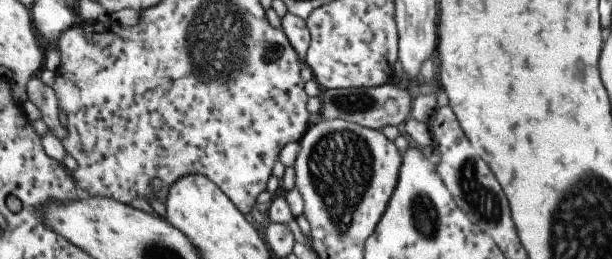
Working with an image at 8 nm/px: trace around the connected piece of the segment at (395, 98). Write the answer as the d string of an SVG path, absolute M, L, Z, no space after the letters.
M385 85L371 89L323 89L319 93L320 120L336 119L358 124L364 128L380 130L383 126L398 126L410 114L411 99L405 86Z

